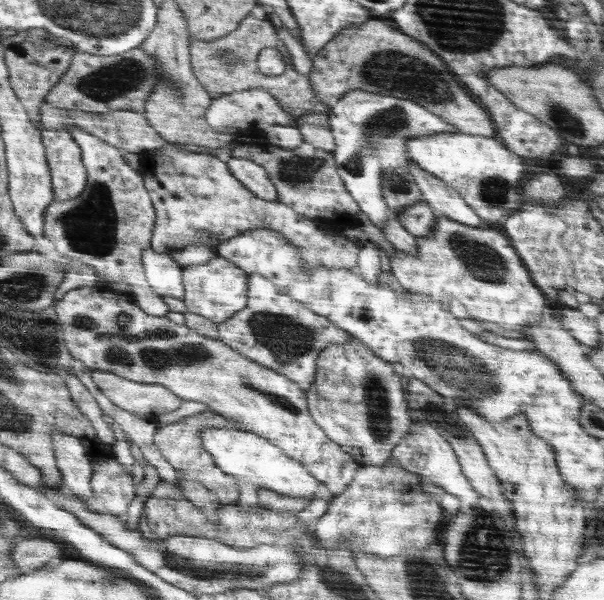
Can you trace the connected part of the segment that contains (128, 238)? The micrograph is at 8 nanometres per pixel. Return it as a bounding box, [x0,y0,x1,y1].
[44,127,171,316]

